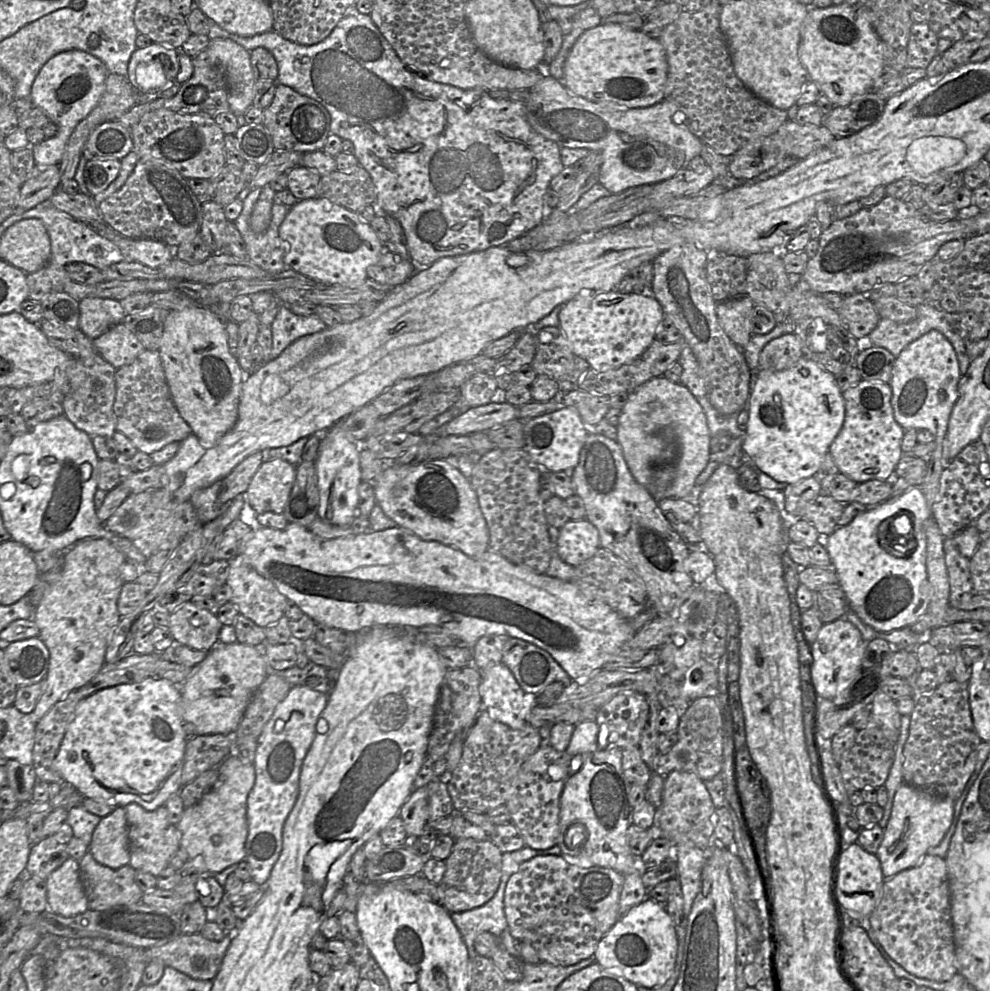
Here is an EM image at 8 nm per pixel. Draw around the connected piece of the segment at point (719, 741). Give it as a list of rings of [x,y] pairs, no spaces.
[[[701,697],[690,703],[677,729],[678,742],[667,753],[660,754],[652,773],[667,776],[673,771],[694,773],[708,781],[718,776],[723,763],[723,716],[716,697]]]

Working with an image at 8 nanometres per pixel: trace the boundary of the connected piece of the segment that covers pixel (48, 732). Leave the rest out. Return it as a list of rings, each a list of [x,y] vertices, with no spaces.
[[[81,691],[69,692],[59,700],[36,724],[33,748],[33,767],[38,780],[62,786],[68,784],[54,769],[53,760],[60,748],[66,730],[83,700]]]

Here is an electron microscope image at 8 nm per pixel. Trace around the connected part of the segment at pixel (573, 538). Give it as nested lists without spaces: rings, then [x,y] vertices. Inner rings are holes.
[[[570,519],[559,529],[558,555],[572,567],[593,557],[599,548],[599,532],[587,519],[580,521]]]

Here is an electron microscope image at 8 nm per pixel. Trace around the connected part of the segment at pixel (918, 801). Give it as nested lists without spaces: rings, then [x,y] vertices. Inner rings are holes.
[[[906,783],[899,786],[883,840],[876,853],[885,879],[917,865],[929,848],[942,841],[951,826],[954,807],[955,801],[950,798],[935,797]]]

